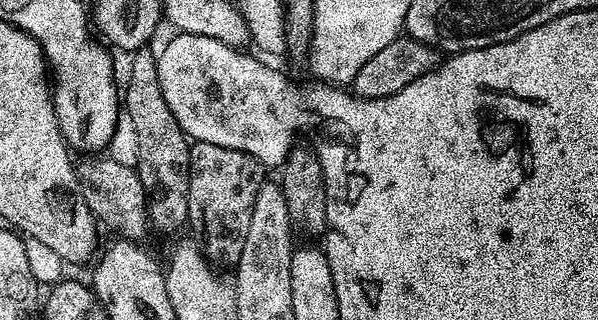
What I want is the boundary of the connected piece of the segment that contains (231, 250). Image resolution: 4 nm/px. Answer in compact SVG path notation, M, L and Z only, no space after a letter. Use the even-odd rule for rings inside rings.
M202 140L196 141L189 152L188 227L193 227L192 235L199 241L199 247L211 265L222 264L232 269L239 262L239 254L243 254L243 242L247 242L255 198L263 183L263 166L254 156L227 150L227 146L211 146L211 142Z

